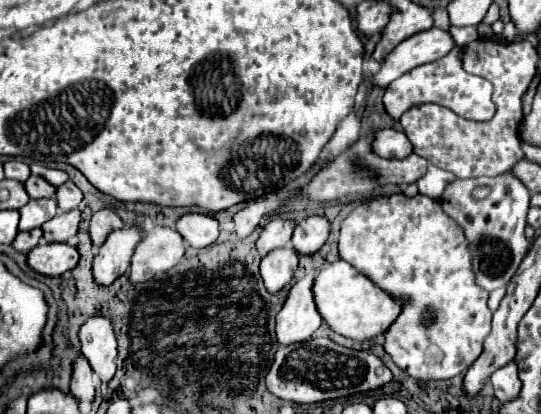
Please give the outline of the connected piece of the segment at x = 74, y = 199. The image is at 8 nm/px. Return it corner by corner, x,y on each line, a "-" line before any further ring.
67,181
61,187
57,187
55,197
57,197
57,203
59,203
59,211
71,211
71,209
79,207
79,203
83,199
81,191
77,189
77,185
73,181

